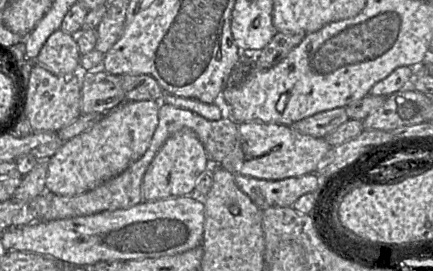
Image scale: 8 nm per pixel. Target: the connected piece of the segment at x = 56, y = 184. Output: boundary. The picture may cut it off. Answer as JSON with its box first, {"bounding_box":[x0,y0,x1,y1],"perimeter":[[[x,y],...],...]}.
{"bounding_box":[46,100,159,196],"perimeter":[[[125,100],[92,128],[65,141],[48,159],[46,191],[60,196],[75,196],[121,174],[148,149],[158,125],[159,107],[159,101]]]}

